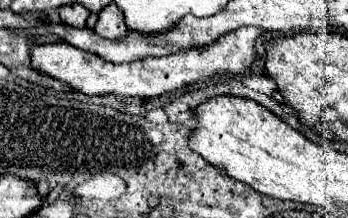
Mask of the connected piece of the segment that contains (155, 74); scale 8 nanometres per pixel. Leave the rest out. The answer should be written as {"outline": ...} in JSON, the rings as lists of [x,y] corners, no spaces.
{"outline":[[[239,28],[205,50],[189,50],[189,52],[177,52],[169,56],[147,56],[143,60],[135,60],[129,64],[113,64],[103,58],[99,58],[93,52],[79,50],[71,44],[47,44],[47,46],[35,46],[31,50],[31,66],[39,72],[47,72],[49,76],[67,82],[71,88],[83,92],[83,94],[119,94],[119,96],[137,96],[137,98],[157,98],[169,92],[175,92],[179,88],[191,86],[195,82],[211,80],[213,76],[245,76],[251,72],[253,62],[257,60],[257,42],[265,36],[265,30],[261,28]]]}

